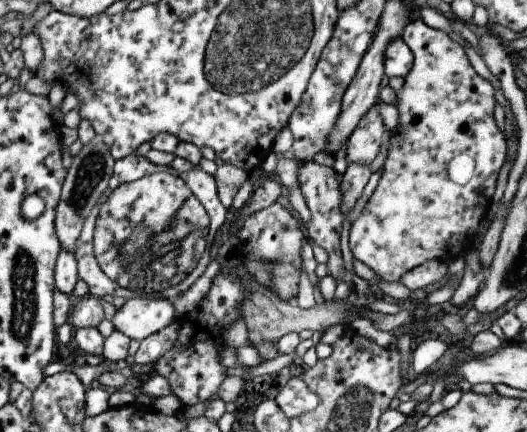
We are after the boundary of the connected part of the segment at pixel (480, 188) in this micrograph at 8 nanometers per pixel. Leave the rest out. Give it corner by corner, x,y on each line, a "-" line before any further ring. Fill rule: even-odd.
419,18
410,20
405,24
400,38
409,48
413,64
409,74
403,78
403,86
395,92
397,99
394,108
399,112
397,126
394,126
393,130
388,133
389,144
387,144
387,156
385,156
381,166
381,170
383,170
381,178
379,178
373,194
365,203
359,216
350,224
349,230
349,250
355,260
373,271
376,277
374,282
400,282
403,274
428,260
437,259
447,264
453,259
463,257
467,252
472,251
477,228
480,226
480,221
485,218
491,204
499,168
505,162
506,139
493,120
493,108
496,104
493,96
494,88
487,80
475,73
467,60
467,56
465,56
464,48
459,46
457,42
453,42
445,32
428,28

